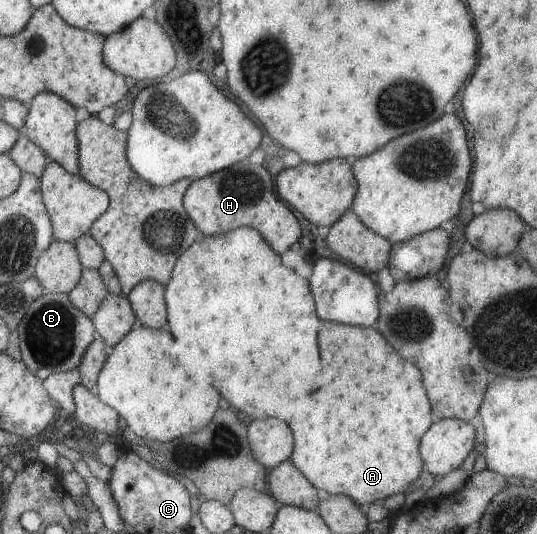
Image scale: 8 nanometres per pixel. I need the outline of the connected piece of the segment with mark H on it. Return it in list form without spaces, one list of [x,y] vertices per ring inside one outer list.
[[[247,158],[193,180],[182,196],[182,205],[201,236],[222,235],[237,227],[248,226],[255,229],[279,256],[301,235],[297,219],[283,201],[277,199],[271,175],[262,166],[250,164]]]

